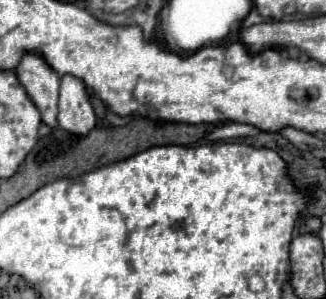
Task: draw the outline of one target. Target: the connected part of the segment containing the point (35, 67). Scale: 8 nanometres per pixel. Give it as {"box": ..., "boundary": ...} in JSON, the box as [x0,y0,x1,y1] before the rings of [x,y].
{"box":[17,55,59,127],"boundary":[[[25,55],[17,67],[19,83],[25,87],[29,99],[41,113],[43,125],[57,127],[57,99],[59,99],[59,77],[39,55]]]}

